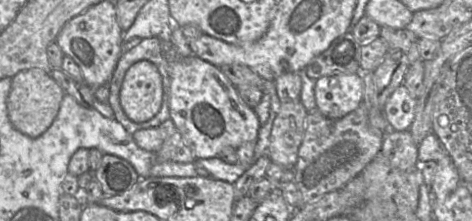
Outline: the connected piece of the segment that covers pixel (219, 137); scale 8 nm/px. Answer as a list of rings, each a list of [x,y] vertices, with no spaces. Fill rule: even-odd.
[[[172,48],[171,58],[169,58],[169,74],[171,79],[170,117],[196,159],[216,157],[226,146],[237,149],[244,142],[256,142],[261,126],[259,118],[254,109],[242,101],[237,88],[219,67],[194,54],[179,57],[175,55]]]

